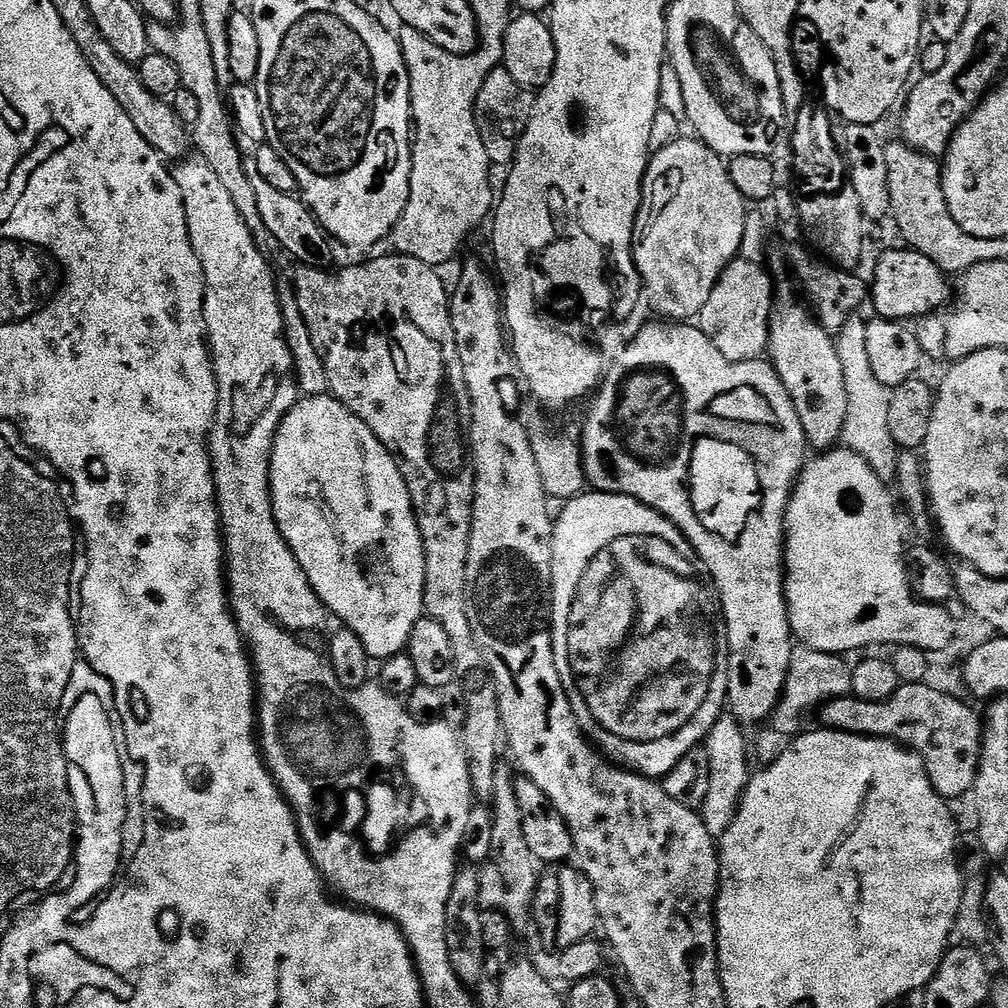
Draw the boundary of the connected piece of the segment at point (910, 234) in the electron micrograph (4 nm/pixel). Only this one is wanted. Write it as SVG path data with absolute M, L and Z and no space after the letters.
M894 138L892 142L890 140L885 143L885 154L886 162L889 166L888 186L890 187L892 213L895 216L894 223L898 231L898 237L900 236L901 240L906 244L904 245L905 247L908 247L911 251L923 254L924 257L930 258L944 273L950 276L954 276L958 272L960 274L967 273L973 265L995 257L997 252L995 252L995 241L993 239L975 238L964 232L963 225L957 223L952 214L946 210L941 211L940 218L932 218L937 214L937 208L930 204L926 206L918 204L918 186L912 176L913 163L918 159L918 156L911 147L905 145L898 138Z

